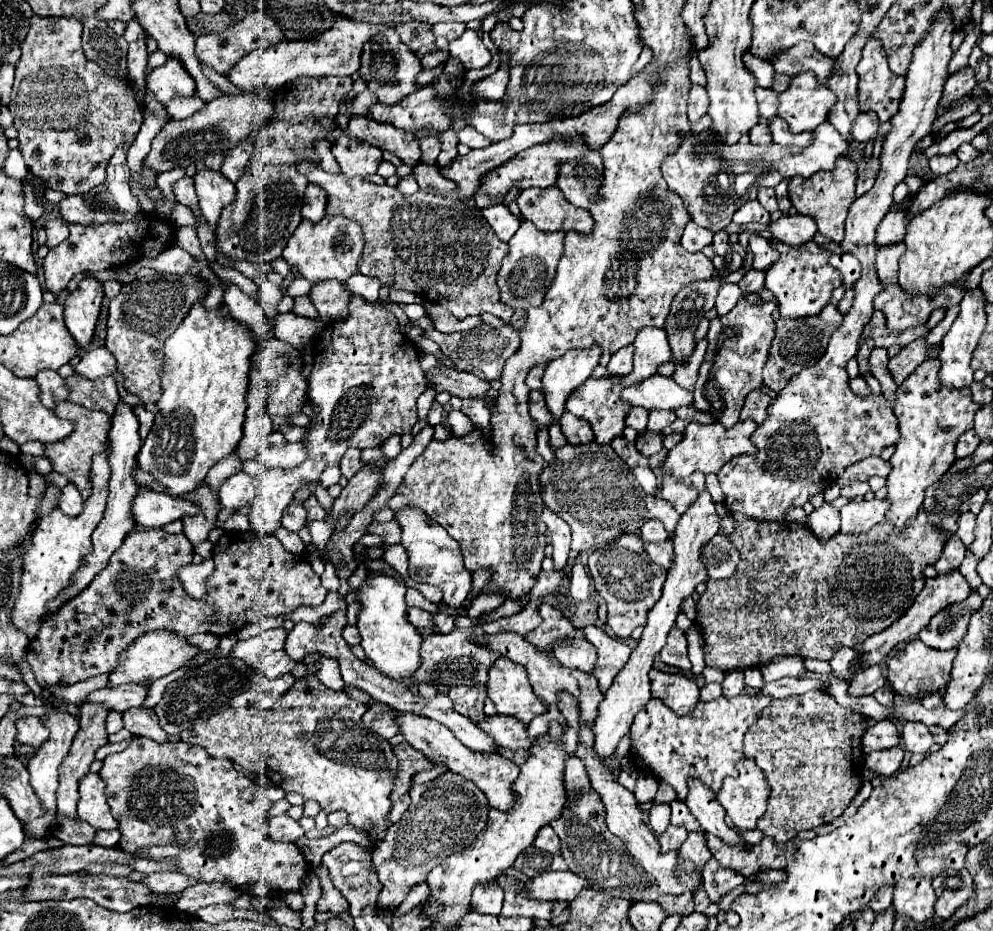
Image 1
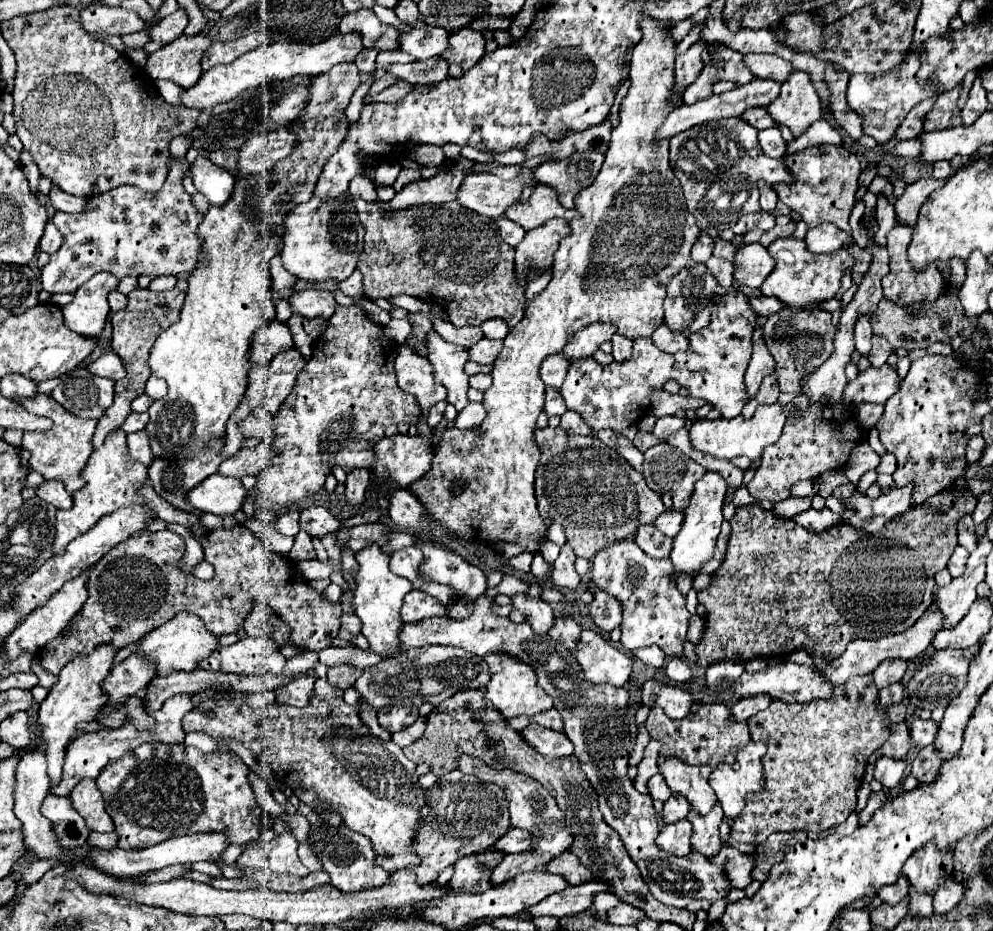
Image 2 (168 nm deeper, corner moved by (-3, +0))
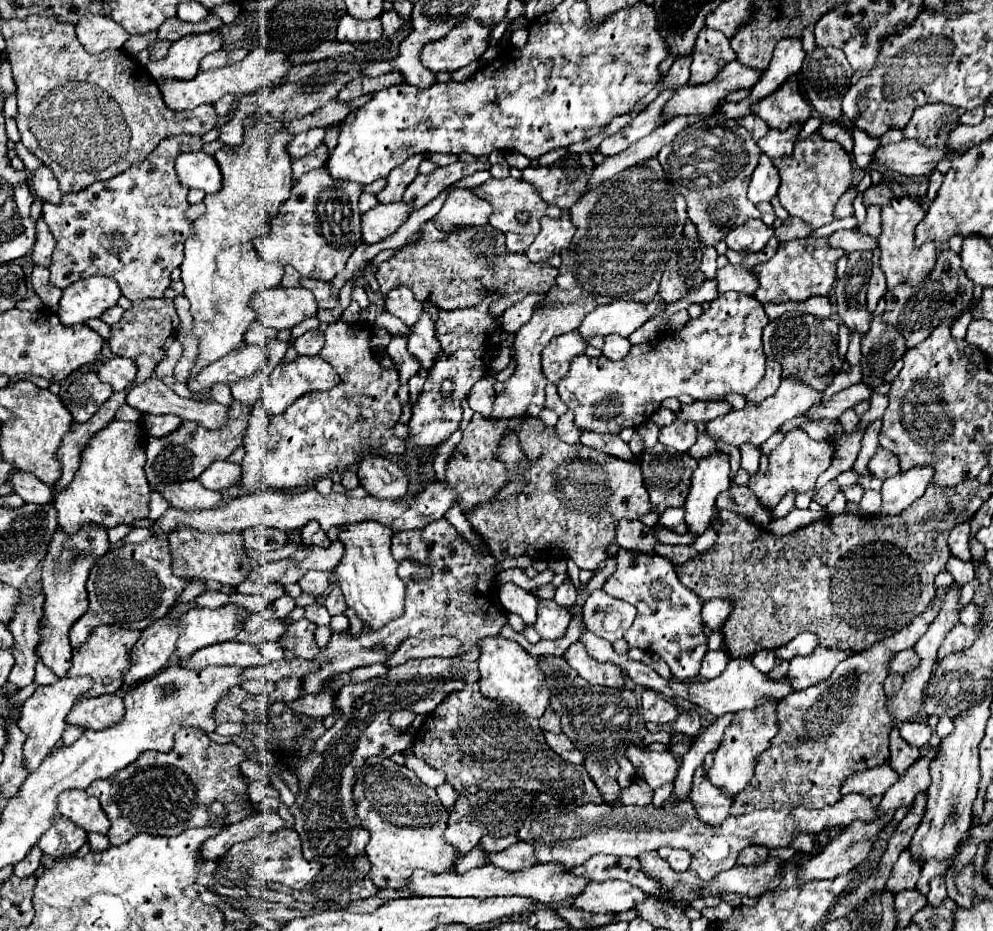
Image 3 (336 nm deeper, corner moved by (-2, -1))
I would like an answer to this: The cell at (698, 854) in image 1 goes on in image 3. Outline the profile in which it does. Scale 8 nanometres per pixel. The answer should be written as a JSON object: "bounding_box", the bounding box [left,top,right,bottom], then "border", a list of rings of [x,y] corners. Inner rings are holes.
{"bounding_box":[689,767,733,825],"border":[[[703,767],[697,769],[697,773],[693,775],[693,787],[691,787],[689,797],[697,807],[699,819],[709,825],[721,825],[727,819],[729,809],[733,805],[733,797],[729,797],[725,791],[717,789],[707,779]]]}

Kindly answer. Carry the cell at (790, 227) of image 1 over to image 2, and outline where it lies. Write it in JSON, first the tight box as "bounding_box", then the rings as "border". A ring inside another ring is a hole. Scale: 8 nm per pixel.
{"bounding_box":[804,222,852,254],"border":[[[822,222],[822,224],[818,224],[806,232],[804,242],[806,242],[810,252],[820,254],[820,252],[834,252],[834,250],[842,248],[844,244],[852,242],[852,236],[846,232],[840,232],[830,222]]]}

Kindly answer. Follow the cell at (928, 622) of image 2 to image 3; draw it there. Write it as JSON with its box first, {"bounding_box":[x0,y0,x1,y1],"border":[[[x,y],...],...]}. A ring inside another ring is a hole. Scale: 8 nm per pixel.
{"bounding_box":[787,647,853,691],"border":[[[815,647],[815,651],[811,655],[793,657],[789,661],[789,671],[787,671],[789,685],[795,691],[817,685],[833,673],[833,669],[837,667],[839,661],[845,661],[851,655],[853,655],[851,651],[833,651],[833,649],[825,649],[825,647]]]}

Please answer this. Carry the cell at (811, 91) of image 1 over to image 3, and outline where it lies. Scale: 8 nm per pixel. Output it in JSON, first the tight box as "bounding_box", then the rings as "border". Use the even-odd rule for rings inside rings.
{"bounding_box":[753,77,811,129],"border":[[[789,77],[775,93],[753,103],[753,113],[771,129],[787,129],[791,123],[805,123],[811,107],[799,89],[797,77]]]}

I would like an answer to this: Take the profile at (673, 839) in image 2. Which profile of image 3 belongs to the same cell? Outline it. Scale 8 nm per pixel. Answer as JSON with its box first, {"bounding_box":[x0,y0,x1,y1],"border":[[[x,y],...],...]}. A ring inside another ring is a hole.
{"bounding_box":[659,847,691,873],"border":[[[661,847],[659,851],[659,857],[665,859],[669,863],[669,867],[675,871],[675,873],[681,873],[689,867],[691,863],[691,855],[685,851],[685,849],[673,849],[673,847]]]}

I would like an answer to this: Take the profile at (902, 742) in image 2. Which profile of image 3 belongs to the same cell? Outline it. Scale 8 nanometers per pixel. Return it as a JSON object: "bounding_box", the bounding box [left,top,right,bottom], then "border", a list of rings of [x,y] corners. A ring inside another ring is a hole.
{"bounding_box":[889,729,921,775],"border":[[[893,729],[891,735],[889,735],[889,751],[891,751],[889,765],[893,767],[893,771],[897,771],[897,775],[905,775],[909,765],[913,765],[921,757],[921,751],[917,747],[907,745],[901,739],[897,729]]]}

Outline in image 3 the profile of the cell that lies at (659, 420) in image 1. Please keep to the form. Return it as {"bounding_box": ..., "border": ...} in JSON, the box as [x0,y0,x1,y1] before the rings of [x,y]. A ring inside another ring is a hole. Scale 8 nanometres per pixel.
{"bounding_box":[659,419,697,453],"border":[[[675,419],[671,425],[663,427],[659,433],[659,443],[665,447],[677,451],[677,453],[689,453],[689,449],[697,441],[697,427],[693,423],[685,423]]]}

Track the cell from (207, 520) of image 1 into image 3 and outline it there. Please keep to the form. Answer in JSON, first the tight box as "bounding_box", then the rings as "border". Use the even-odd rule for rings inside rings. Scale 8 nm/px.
{"bounding_box":[147,399,251,485],"border":[[[233,399],[233,405],[227,409],[227,423],[219,429],[205,429],[201,423],[185,421],[181,423],[181,429],[175,429],[169,433],[169,437],[151,437],[147,443],[147,481],[149,485],[159,483],[175,483],[185,479],[197,479],[213,461],[227,459],[237,447],[243,445],[243,437],[249,427],[251,407]]]}

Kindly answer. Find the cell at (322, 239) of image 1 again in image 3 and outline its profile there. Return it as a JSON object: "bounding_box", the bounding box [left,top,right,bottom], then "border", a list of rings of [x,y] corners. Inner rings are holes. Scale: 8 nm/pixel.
{"bounding_box":[253,167,363,281],"border":[[[325,167],[305,173],[293,185],[293,195],[281,205],[281,209],[285,211],[271,221],[271,233],[253,239],[255,249],[269,263],[283,263],[295,267],[297,273],[301,273],[301,277],[331,281],[341,269],[345,269],[347,259],[355,251],[355,245],[361,245],[361,213],[357,207],[361,189],[363,185],[357,185],[353,181],[337,181],[329,177],[329,171]]]}

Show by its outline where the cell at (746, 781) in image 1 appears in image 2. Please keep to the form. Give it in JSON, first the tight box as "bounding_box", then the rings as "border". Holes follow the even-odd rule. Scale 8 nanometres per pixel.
{"bounding_box":[710,742,766,818],"border":[[[750,742],[736,754],[738,768],[720,764],[710,774],[710,786],[724,810],[726,818],[738,818],[746,806],[748,794],[758,794],[764,788],[762,756],[766,754],[766,744]]]}

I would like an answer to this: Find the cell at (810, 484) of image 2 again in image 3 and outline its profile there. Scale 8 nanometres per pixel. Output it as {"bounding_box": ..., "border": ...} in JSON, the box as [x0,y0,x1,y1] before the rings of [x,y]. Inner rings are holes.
{"bounding_box":[771,495,795,519],"border":[[[789,495],[785,501],[781,501],[773,511],[771,511],[771,517],[773,519],[781,519],[781,517],[787,517],[791,511],[793,511],[793,499],[795,499],[795,495]]]}

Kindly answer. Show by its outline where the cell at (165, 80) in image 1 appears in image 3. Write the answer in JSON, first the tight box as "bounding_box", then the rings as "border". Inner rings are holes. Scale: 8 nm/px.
{"bounding_box":[147,31,223,79],"border":[[[219,31],[185,35],[171,45],[169,55],[165,59],[147,63],[147,71],[155,79],[159,79],[159,77],[191,79],[197,75],[201,59],[209,53],[219,51],[221,45],[223,45],[223,37]]]}

